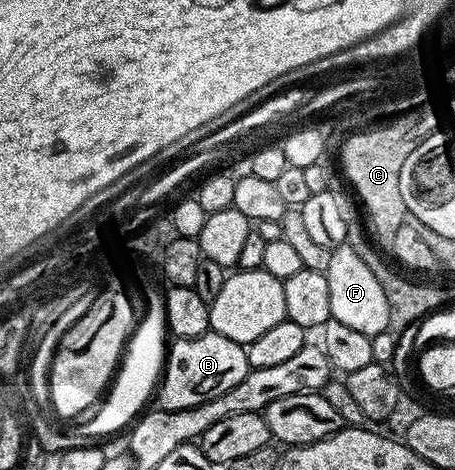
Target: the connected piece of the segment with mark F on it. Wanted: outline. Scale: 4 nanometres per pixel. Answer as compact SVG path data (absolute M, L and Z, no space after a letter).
M348 244L340 245L330 255L330 262L324 274L328 283L330 296L330 315L340 323L345 323L355 331L364 331L364 335L375 337L380 331L391 328L390 308L384 295L384 287L380 287L380 279L372 275L368 263L360 259L360 255Z

